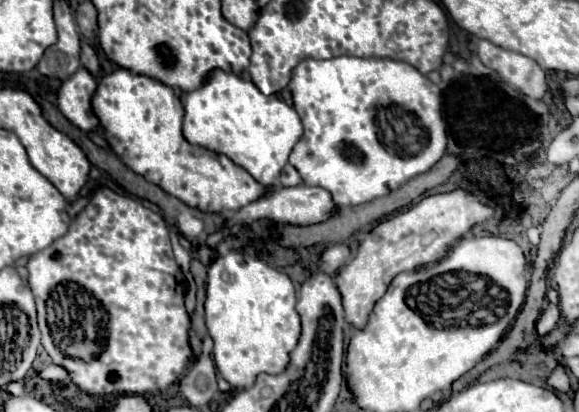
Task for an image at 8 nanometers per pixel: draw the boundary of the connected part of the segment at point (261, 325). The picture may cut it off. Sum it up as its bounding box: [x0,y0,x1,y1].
[205,251,301,389]

